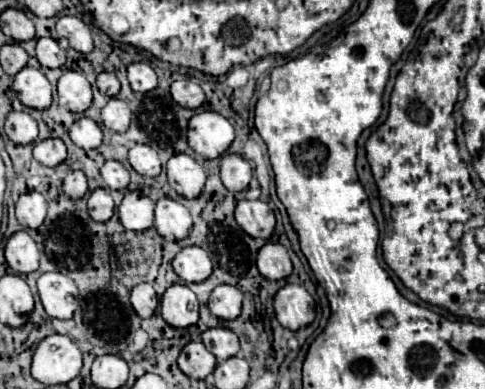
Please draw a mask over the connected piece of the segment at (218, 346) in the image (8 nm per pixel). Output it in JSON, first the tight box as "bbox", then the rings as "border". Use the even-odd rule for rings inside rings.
{"bbox":[203,328,239,360],"border":[[[209,328],[203,334],[203,344],[209,352],[217,356],[217,360],[231,358],[239,352],[239,340],[229,328]]]}

